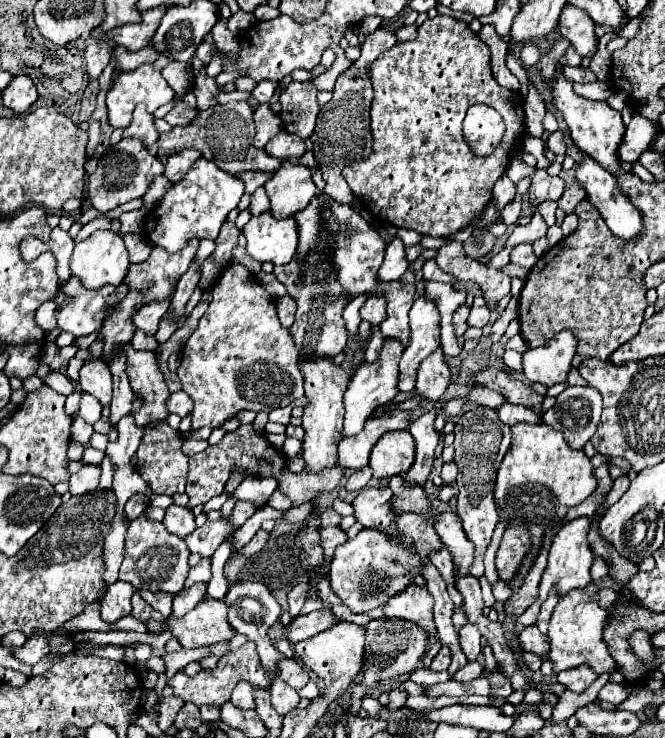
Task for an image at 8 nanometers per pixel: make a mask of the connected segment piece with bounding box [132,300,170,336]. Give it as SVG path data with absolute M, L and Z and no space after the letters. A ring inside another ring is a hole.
M162 300L162 302L152 302L152 304L144 304L132 318L132 322L136 324L136 328L144 330L148 336L154 336L158 332L158 324L160 318L164 316L164 312L168 310L170 300Z

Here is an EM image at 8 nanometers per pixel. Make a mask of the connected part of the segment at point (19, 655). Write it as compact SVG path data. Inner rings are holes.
M36 636L36 638L28 638L20 648L12 648L8 652L14 660L34 666L38 660L42 660L46 654L50 654L50 646L48 646L46 636Z

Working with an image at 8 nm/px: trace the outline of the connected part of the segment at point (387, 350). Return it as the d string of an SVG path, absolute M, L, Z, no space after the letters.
M386 338L382 342L382 350L380 350L380 356L376 362L364 362L352 376L346 392L344 392L344 408L346 408L346 414L344 414L344 430L342 430L342 436L352 436L352 434L358 434L364 426L364 420L372 414L372 410L380 404L386 404L390 402L396 394L398 394L398 362L400 362L400 356L404 352L404 346L400 340L394 340L394 338Z

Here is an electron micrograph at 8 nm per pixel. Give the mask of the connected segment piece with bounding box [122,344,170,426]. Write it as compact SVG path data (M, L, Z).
M130 344L122 348L128 354L128 378L134 394L144 398L144 406L134 414L138 426L146 426L148 422L158 422L168 418L168 410L164 408L164 400L168 398L168 388L164 384L162 372L158 370L154 352L138 352Z

